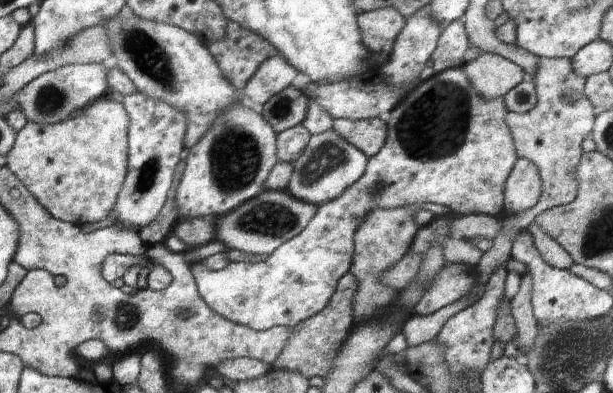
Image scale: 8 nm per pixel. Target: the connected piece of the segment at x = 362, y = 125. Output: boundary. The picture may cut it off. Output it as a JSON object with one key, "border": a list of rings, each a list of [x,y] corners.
{"border":[[[375,117],[364,121],[334,119],[332,129],[370,159],[385,144],[387,127],[386,122]]]}

